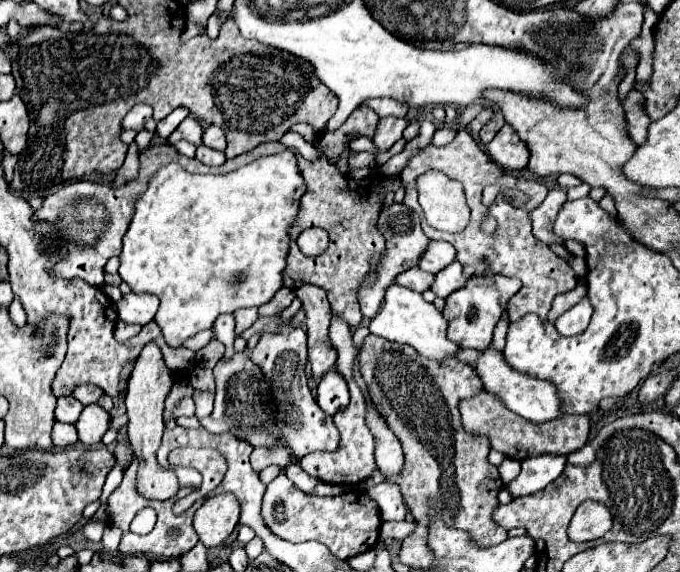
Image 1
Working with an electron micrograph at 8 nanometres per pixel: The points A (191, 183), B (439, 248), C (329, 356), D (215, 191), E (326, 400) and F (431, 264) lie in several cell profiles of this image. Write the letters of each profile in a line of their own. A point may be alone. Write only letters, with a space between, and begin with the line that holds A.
A D
B F
C
E

